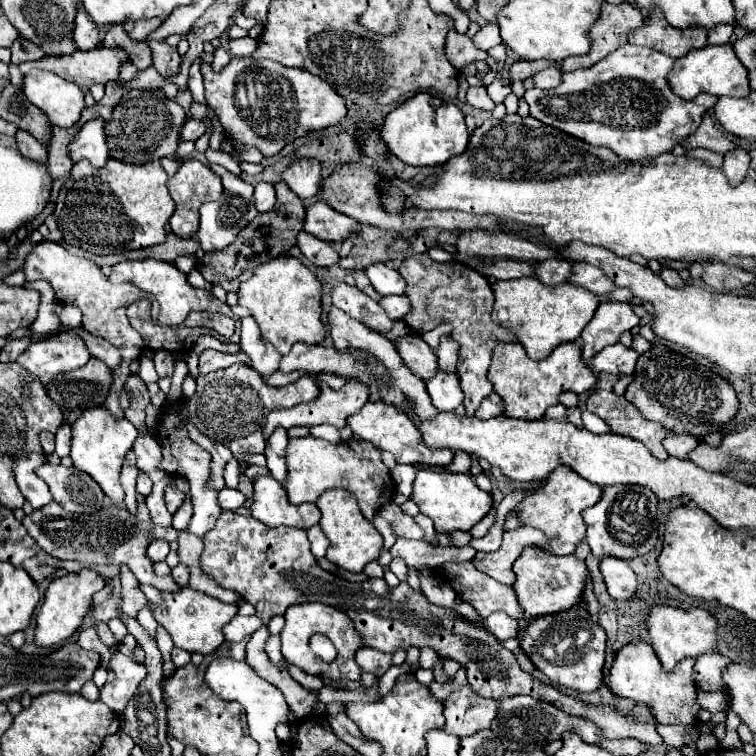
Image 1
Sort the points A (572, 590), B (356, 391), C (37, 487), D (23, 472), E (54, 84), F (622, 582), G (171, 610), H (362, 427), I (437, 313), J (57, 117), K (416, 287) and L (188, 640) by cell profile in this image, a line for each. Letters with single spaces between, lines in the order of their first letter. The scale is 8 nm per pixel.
A
B
C D
E J
F
G L
H
I K

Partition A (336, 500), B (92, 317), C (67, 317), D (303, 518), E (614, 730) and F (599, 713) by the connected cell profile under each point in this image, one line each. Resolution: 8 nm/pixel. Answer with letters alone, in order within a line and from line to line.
A
B
C
D
E F

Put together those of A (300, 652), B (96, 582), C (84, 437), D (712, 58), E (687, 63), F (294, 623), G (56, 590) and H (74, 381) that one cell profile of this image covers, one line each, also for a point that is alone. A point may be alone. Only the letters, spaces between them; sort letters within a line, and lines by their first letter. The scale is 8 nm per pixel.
A F
B G
C
D E
H

